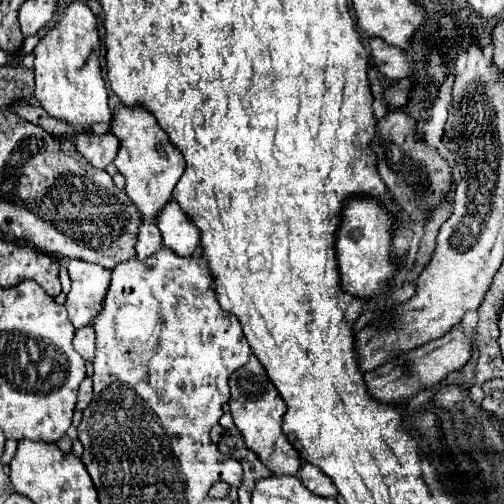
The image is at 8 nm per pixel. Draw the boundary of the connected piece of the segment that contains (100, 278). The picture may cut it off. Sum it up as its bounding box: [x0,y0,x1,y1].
[65,260,111,328]

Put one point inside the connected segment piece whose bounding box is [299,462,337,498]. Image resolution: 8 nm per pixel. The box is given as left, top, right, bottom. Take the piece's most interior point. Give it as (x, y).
(315, 480)

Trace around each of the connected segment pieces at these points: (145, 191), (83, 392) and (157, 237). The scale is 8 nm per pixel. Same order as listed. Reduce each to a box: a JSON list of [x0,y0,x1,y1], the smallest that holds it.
[[111,106,185,220],[75,378,93,410],[137,222,161,260]]

